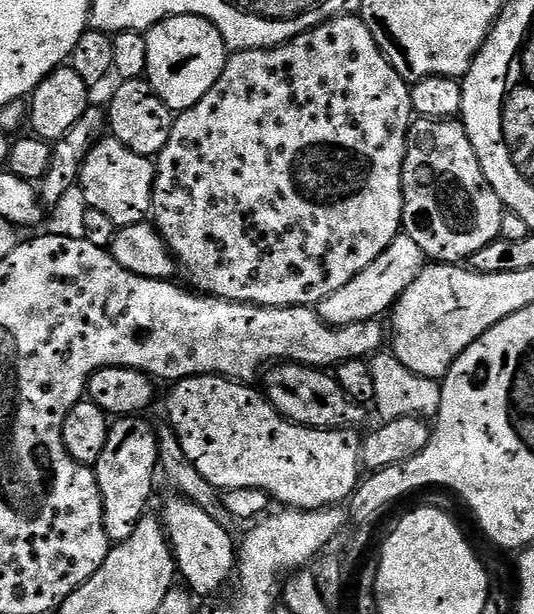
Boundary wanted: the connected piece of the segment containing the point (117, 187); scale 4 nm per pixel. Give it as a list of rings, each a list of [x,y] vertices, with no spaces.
[[[103,138],[90,150],[81,166],[78,192],[84,195],[87,207],[106,214],[117,229],[131,224],[142,224],[152,211],[152,191],[156,181],[156,166],[149,157],[134,154],[122,142],[114,138]]]

